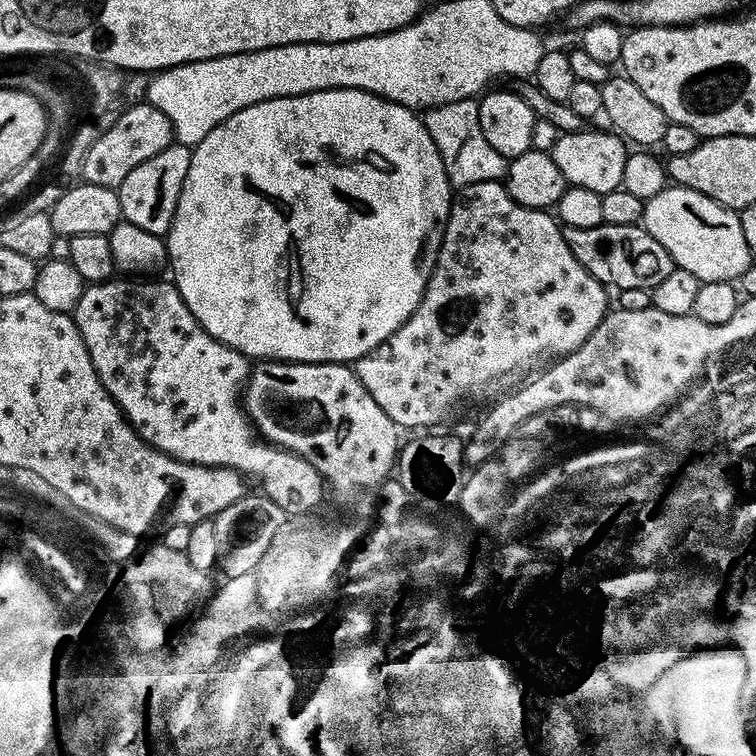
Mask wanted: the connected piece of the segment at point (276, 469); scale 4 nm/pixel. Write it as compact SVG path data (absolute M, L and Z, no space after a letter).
M109 278L99 282L92 282L87 285L78 298L76 309L70 313L72 321L78 326L78 334L82 334L82 342L86 342L86 350L90 354L90 362L94 362L94 370L102 382L104 389L114 398L114 402L124 414L124 419L131 424L132 428L142 437L151 448L156 448L159 452L164 452L170 458L182 461L183 464L197 464L203 468L229 468L240 473L241 476L252 480L257 484L259 491L263 495L272 499L275 504L282 506L285 517L300 516L303 512L308 512L311 508L316 508L324 500L326 494L326 481L306 458L295 456L292 452L287 452L284 448L277 448L275 444L269 444L267 440L261 438L256 429L253 428L251 420L248 419L242 404L242 389L247 381L250 371L249 357L244 356L238 350L226 347L222 342L218 342L209 332L202 327L190 314L186 302L182 302L182 294L178 294L175 284L168 278L120 278L116 280Z

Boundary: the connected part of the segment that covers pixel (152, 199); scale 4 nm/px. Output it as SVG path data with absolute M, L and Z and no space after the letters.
M173 142L166 146L166 150L154 154L154 158L130 170L116 189L123 223L138 226L138 230L146 230L146 234L167 237L178 206L178 194L182 194L182 182L186 182L186 170L190 170L191 157L192 148L189 145Z

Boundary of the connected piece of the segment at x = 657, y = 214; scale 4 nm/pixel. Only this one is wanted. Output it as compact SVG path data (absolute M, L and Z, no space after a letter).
M665 186L644 205L642 225L669 251L675 267L690 270L701 282L739 281L742 273L754 262L742 234L742 222L731 208L724 208L714 198L698 194L698 190Z

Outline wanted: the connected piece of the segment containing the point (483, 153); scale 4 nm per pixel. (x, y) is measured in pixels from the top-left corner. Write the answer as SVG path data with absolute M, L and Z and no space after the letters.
M475 99L434 106L423 113L422 119L434 146L438 146L442 166L453 189L459 190L474 182L503 181L507 177L509 157L498 154L498 150L486 142L482 126L478 123L478 103Z

